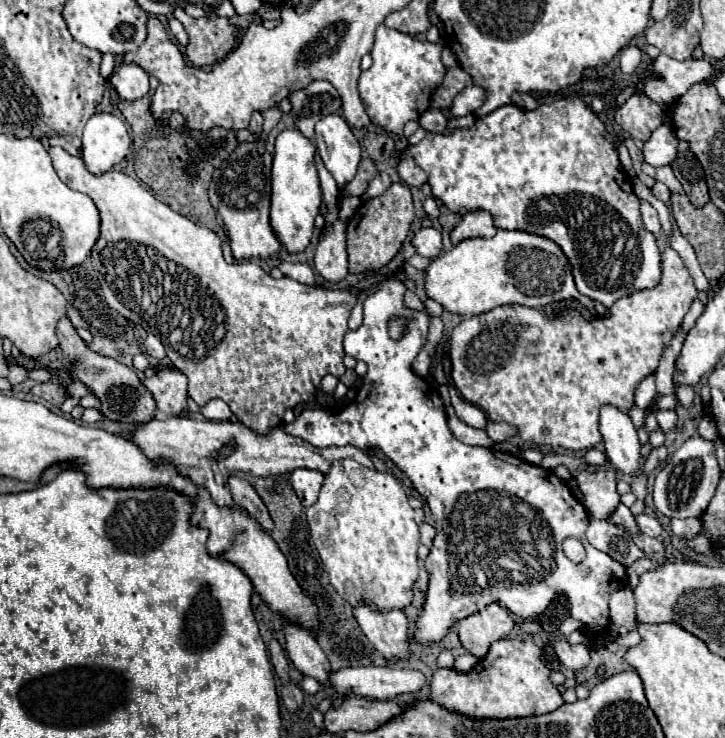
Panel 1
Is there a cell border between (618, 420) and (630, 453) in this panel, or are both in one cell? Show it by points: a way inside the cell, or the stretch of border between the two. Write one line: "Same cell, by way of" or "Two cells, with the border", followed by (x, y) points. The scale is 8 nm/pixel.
Same cell, by way of (627, 442)

